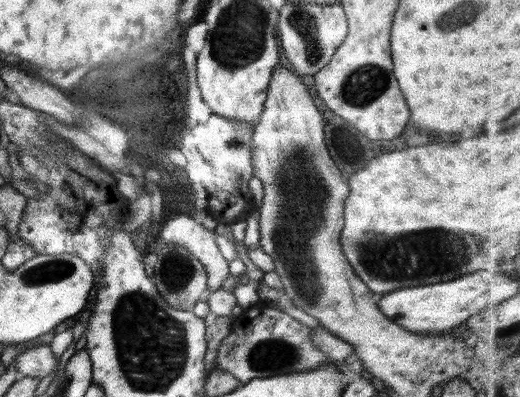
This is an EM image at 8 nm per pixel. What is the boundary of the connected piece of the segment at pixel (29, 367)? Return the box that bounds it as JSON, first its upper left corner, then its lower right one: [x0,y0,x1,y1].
[16,345,58,379]

